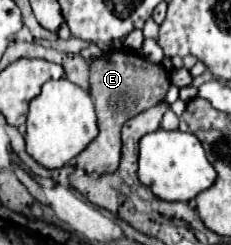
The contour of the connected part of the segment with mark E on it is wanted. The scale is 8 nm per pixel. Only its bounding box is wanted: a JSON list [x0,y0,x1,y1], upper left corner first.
[75,51,171,173]

